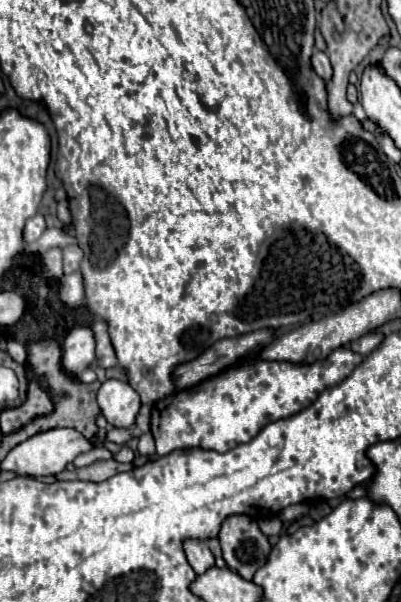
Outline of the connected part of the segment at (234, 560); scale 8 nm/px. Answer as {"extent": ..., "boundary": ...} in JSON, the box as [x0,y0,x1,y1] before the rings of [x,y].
{"extent":[218,515,272,581],"boundary":[[[248,515],[228,517],[222,523],[218,539],[228,567],[248,581],[252,581],[254,573],[266,563],[272,551],[268,537]]]}

